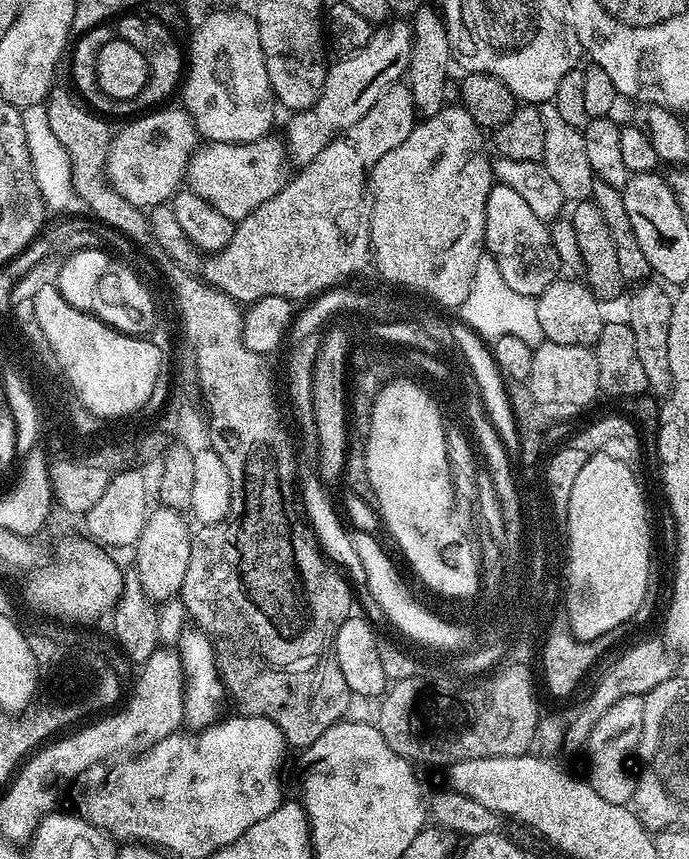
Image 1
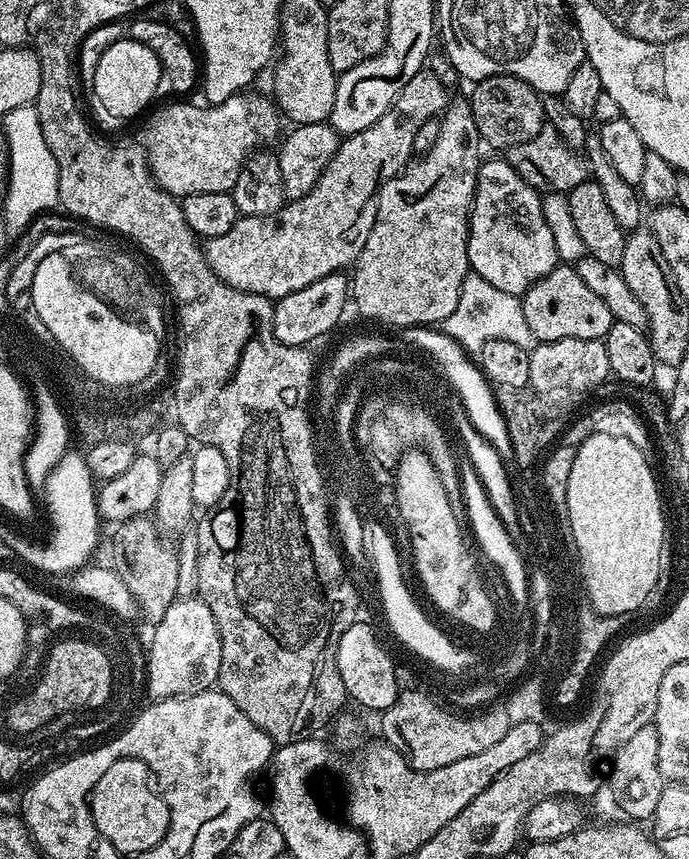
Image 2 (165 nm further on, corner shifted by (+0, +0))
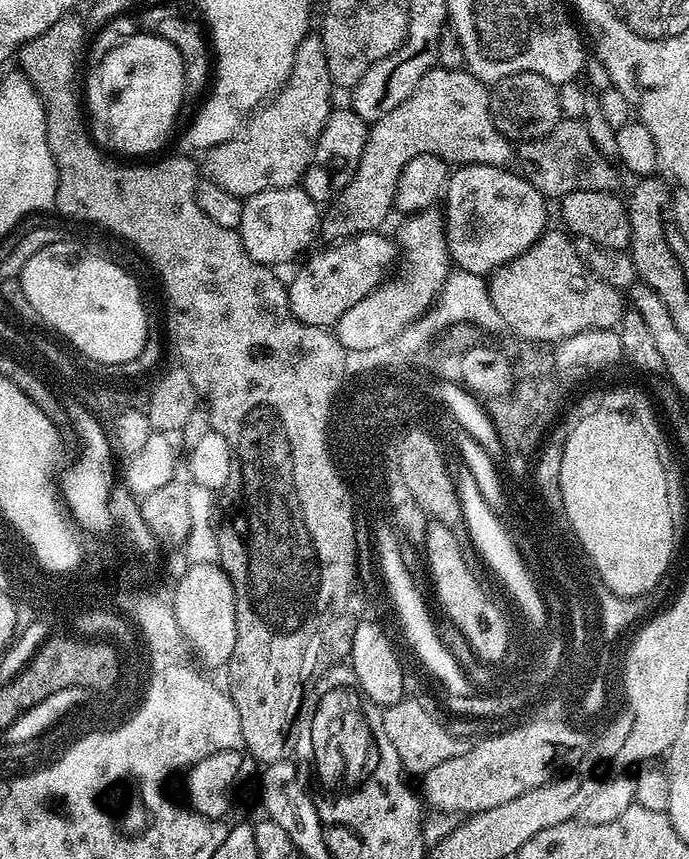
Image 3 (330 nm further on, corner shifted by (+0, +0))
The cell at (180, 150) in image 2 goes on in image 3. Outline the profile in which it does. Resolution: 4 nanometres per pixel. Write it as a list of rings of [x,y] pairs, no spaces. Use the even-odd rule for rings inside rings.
[[[319,34],[304,36],[294,54],[294,66],[290,70],[287,84],[271,100],[261,104],[252,113],[246,124],[246,135],[243,138],[227,140],[217,148],[208,149],[203,157],[204,164],[208,167],[207,175],[214,182],[218,182],[218,186],[241,198],[253,196],[262,190],[297,187],[304,179],[304,172],[316,152],[316,143],[320,141],[328,115],[333,110],[332,92],[334,93],[334,85],[330,78],[330,70],[326,66],[326,50],[322,46],[322,38]]]

